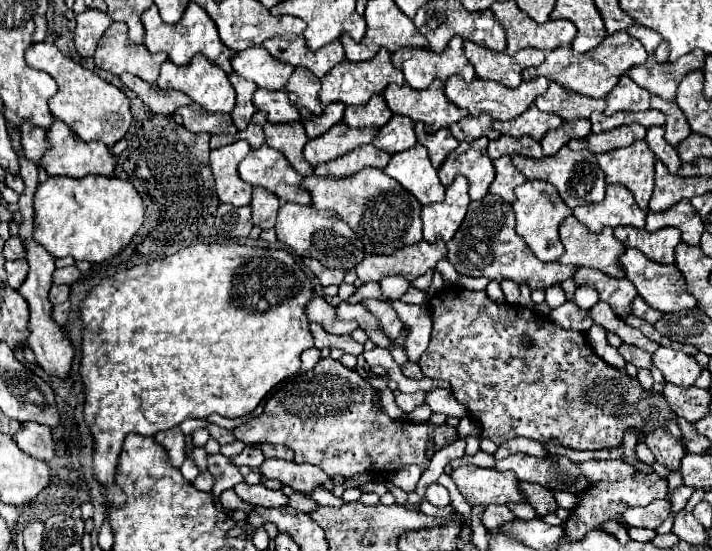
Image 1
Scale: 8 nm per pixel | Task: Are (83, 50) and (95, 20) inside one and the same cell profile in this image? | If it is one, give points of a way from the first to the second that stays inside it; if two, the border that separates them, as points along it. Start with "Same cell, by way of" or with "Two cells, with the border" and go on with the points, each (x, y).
Same cell, by way of (85, 50)

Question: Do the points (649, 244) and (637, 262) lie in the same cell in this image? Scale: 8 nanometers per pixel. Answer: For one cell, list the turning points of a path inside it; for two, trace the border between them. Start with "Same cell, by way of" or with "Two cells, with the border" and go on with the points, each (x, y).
Two cells, with the border (626, 249), (633, 248), (639, 250), (651, 261), (661, 265), (675, 264)

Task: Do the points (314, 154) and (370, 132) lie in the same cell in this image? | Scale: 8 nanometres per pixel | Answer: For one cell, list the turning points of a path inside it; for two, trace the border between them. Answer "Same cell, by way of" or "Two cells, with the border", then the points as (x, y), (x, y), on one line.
Same cell, by way of (313, 159)

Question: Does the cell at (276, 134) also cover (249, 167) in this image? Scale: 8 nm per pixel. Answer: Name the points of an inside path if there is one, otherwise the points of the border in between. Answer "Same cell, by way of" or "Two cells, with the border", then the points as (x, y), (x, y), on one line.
Two cells, with the border (266, 144), (283, 153), (291, 167), (304, 178)

